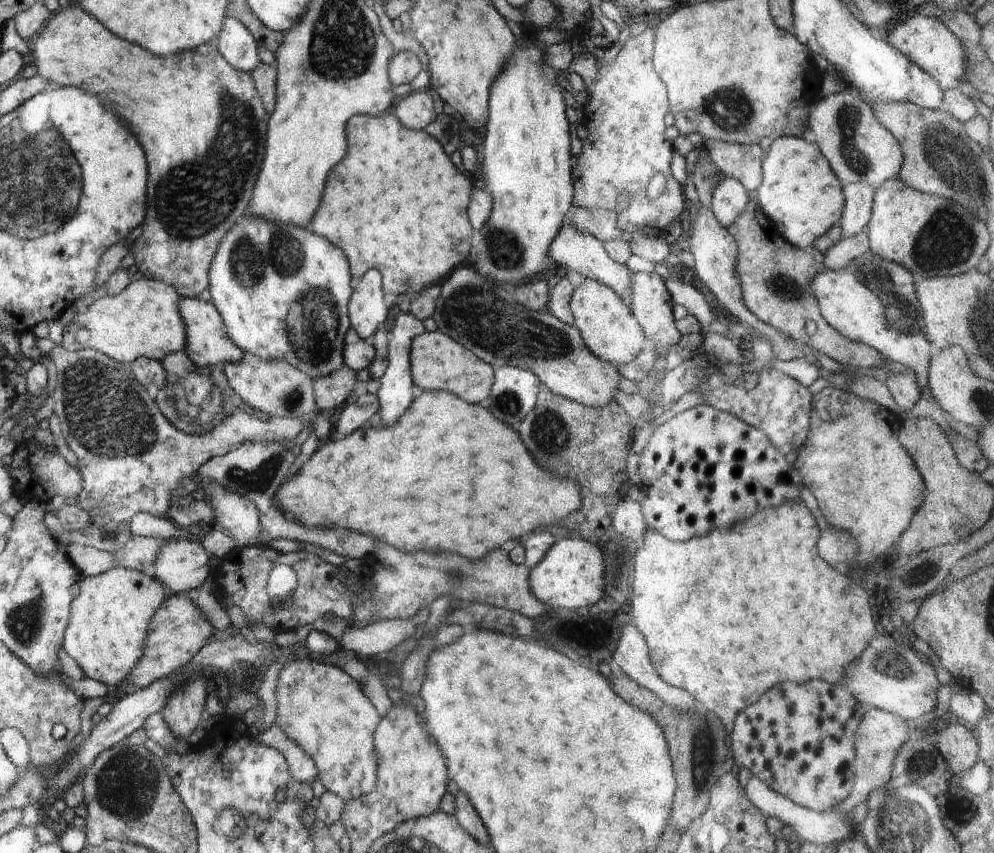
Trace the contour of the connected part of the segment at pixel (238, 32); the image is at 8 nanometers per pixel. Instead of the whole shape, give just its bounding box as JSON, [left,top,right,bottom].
[216,16,260,74]

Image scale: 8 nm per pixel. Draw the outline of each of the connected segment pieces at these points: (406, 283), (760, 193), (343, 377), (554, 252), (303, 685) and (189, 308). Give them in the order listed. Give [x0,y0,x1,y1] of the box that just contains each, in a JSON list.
[[310,111,474,299],[755,136,845,249],[313,365,358,416],[549,222,633,307],[276,656,381,802],[178,297,244,372]]

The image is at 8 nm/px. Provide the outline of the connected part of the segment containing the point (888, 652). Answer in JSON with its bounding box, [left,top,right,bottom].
[843,636,941,722]

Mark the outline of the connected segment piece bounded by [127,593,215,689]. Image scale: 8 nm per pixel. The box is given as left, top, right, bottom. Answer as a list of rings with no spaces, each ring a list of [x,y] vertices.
[[[169,593],[167,599],[156,610],[148,628],[148,637],[144,640],[144,651],[139,664],[131,674],[128,683],[148,688],[155,680],[170,677],[170,674],[182,666],[189,665],[194,654],[210,641],[215,628],[206,620],[203,611],[185,594]]]

